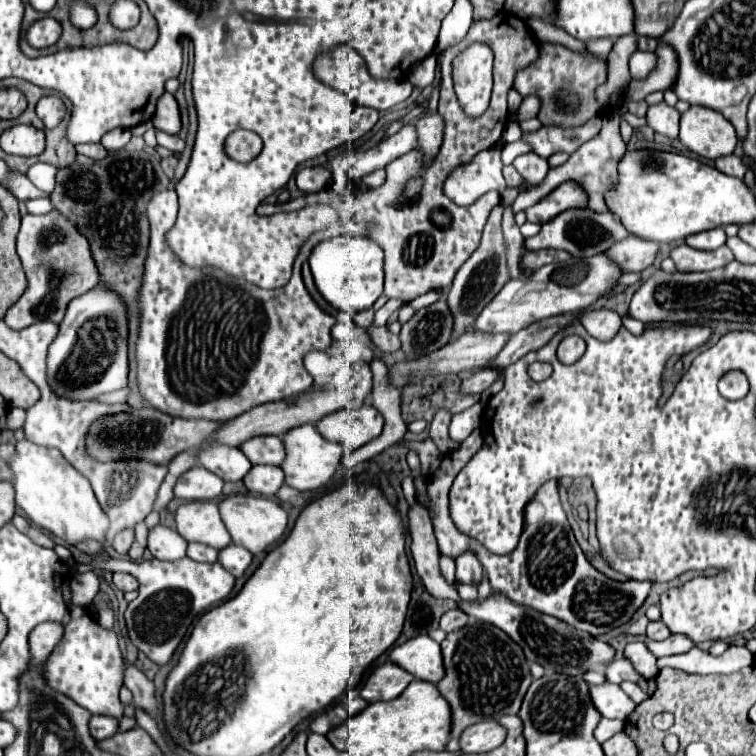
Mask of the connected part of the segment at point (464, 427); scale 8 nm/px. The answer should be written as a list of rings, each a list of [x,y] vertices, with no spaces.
[[[475,406],[459,412],[459,414],[453,414],[451,422],[449,422],[449,436],[451,440],[455,442],[463,442],[473,430],[480,426],[480,414],[483,414],[483,410],[479,414],[475,413]]]

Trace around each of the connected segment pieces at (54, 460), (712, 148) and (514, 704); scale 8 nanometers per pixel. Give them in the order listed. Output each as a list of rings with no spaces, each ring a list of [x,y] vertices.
[[[29,440],[15,442],[15,454],[9,458],[13,472],[15,504],[23,508],[27,518],[37,526],[53,532],[69,544],[93,538],[105,542],[109,520],[101,510],[91,484],[61,456],[59,450],[33,444]]]
[[[691,106],[681,114],[679,140],[691,152],[711,160],[733,154],[737,146],[733,124],[721,112],[705,106]]]
[[[471,620],[465,628],[453,630],[441,642],[445,678],[437,684],[445,700],[451,704],[453,712],[453,730],[457,738],[461,732],[483,720],[499,720],[505,714],[517,714],[523,702],[523,696],[533,682],[529,664],[523,650],[515,644],[505,632],[487,622]]]

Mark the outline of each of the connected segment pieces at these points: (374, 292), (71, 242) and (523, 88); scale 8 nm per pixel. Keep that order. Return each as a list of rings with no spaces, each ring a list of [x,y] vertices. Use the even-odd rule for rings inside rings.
[[[335,236],[325,242],[319,242],[311,256],[309,266],[315,278],[315,286],[321,296],[337,310],[347,314],[357,314],[365,308],[371,308],[375,300],[383,294],[383,270],[385,254],[379,244],[367,236]]]
[[[55,210],[43,216],[27,214],[21,218],[21,230],[17,234],[17,254],[21,258],[29,286],[25,294],[5,312],[3,322],[13,330],[21,330],[43,320],[59,324],[63,320],[67,304],[73,298],[95,288],[99,282],[87,238],[81,236],[77,228]]]
[[[539,40],[537,46],[539,46],[537,60],[531,62],[531,66],[527,66],[527,68],[523,68],[523,70],[519,70],[515,74],[513,88],[521,96],[535,94],[535,96],[541,98],[541,102],[543,102],[541,112],[539,112],[541,124],[551,124],[551,126],[577,126],[577,124],[583,124],[585,120],[589,120],[591,116],[599,114],[599,108],[593,102],[593,90],[607,80],[607,70],[603,66],[603,62],[597,60],[597,58],[579,56],[577,52],[571,52],[569,48],[565,48],[561,44],[553,44],[553,42],[541,42]],[[559,92],[571,92],[573,96],[577,96],[579,108],[575,112],[561,114],[557,110],[561,106],[561,102],[557,104]]]

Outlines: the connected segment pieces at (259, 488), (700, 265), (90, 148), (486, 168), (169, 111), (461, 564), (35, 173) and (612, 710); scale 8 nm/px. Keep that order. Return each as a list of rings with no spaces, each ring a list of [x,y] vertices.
[[[253,466],[243,478],[249,492],[261,496],[275,496],[285,482],[285,474],[279,466]]]
[[[679,244],[673,248],[671,258],[675,260],[679,272],[705,272],[723,268],[727,262],[733,260],[733,252],[727,246],[707,252],[707,250],[693,250],[687,244]]]
[[[79,144],[79,146],[75,146],[75,150],[77,150],[77,154],[85,154],[93,160],[101,160],[107,156],[107,150],[101,144]]]
[[[489,148],[475,154],[467,164],[459,164],[443,184],[443,192],[457,206],[469,206],[489,190],[503,192],[505,178],[501,174],[501,150]]]
[[[165,92],[159,102],[157,102],[157,110],[152,117],[153,126],[161,132],[167,134],[177,134],[181,130],[181,118],[179,118],[179,106],[173,98],[173,94]]]
[[[465,552],[461,554],[457,560],[457,572],[455,572],[455,586],[459,584],[471,584],[471,586],[479,586],[479,582],[483,580],[483,568],[477,560],[477,556],[473,552]]]
[[[33,164],[29,170],[27,170],[27,178],[43,192],[53,192],[55,188],[55,174],[57,174],[57,168],[51,166],[51,164]]]
[[[617,684],[591,686],[591,700],[603,718],[625,720],[637,706]]]

